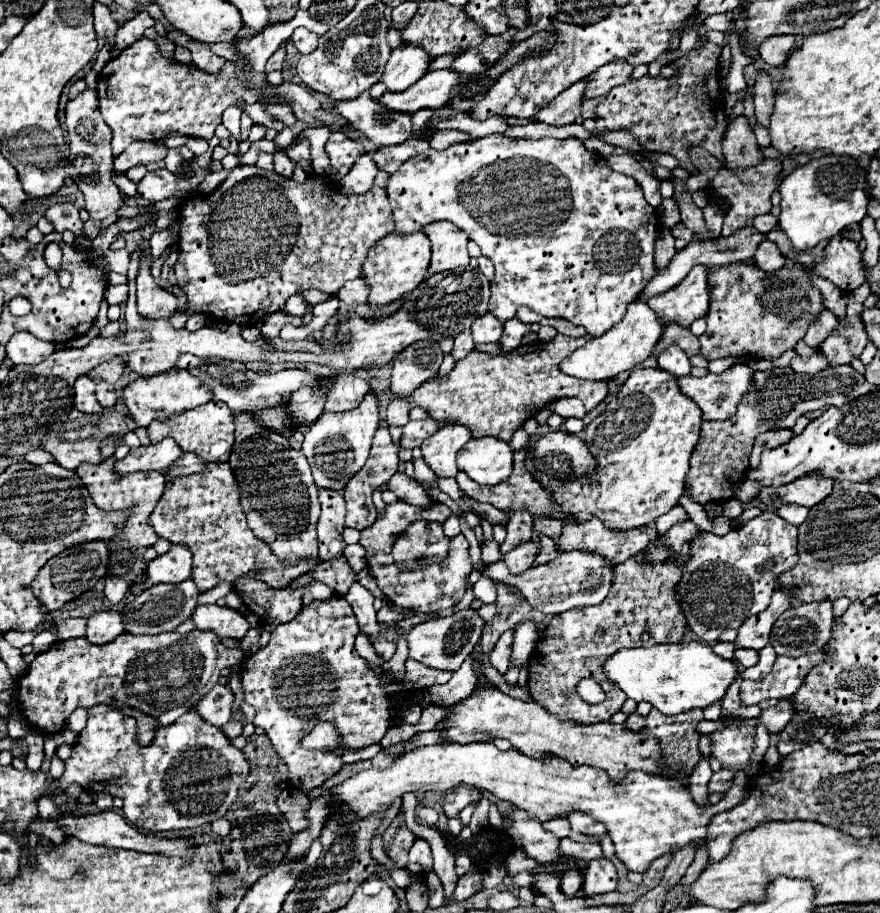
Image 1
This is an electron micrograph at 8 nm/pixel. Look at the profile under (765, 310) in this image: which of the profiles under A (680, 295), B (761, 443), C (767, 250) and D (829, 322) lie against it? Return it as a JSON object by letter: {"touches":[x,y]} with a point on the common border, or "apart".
{"A":{"touches":[708,292]},"B":"apart","C":{"touches":[767,270]},"D":{"touches":[812,323]}}

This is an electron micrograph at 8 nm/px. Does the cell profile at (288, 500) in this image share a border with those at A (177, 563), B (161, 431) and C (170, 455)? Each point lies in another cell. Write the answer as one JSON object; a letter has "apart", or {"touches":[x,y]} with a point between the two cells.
{"A":"apart","B":{"touches":[234,439]},"C":"apart"}

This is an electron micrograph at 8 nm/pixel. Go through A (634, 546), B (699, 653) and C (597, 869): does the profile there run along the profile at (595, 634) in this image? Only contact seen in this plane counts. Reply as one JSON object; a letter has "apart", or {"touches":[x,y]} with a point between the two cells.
{"A":{"touches":[628,559]},"B":{"touches":[630,648]},"C":"apart"}

